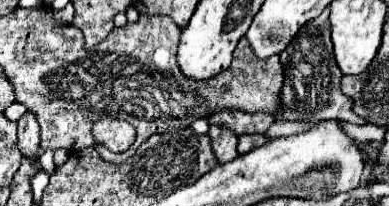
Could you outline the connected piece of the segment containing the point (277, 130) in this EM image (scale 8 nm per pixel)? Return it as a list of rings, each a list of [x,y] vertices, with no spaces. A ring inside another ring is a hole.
[[[276,121],[272,123],[272,127],[264,133],[264,137],[268,139],[276,139],[276,137],[288,137],[288,135],[294,135],[294,133],[300,133],[300,131],[306,131],[314,125],[306,125],[306,123],[288,123],[288,121]]]

